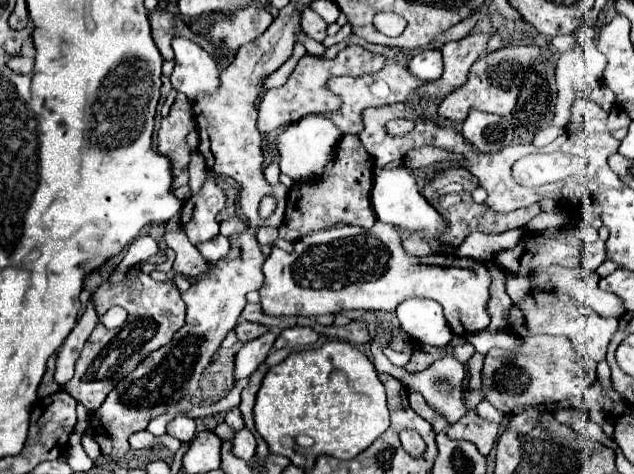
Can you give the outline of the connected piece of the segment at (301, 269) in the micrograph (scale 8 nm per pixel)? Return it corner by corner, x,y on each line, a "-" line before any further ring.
377,221
371,229
363,229
357,225
341,225
331,227
319,233
313,233
311,237
301,237
295,241
295,249
283,251
279,247
273,249
271,257
263,263
263,275
265,283
261,293
261,307
267,315
285,317
285,315
303,315
303,317
315,317
315,315
331,315
347,309
385,309
395,311
395,307
407,299
407,297
427,297
437,301
443,311
449,327
453,333
479,333
485,331
489,325
487,315
487,299
489,299
489,273
485,263
473,261
473,259
461,259
451,257
445,253
435,253
427,257
415,257
409,255
403,249
401,243
401,231
395,225

